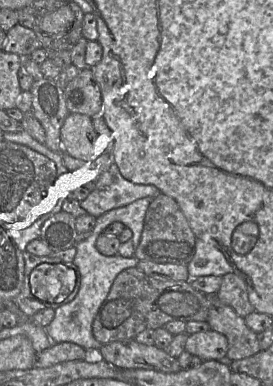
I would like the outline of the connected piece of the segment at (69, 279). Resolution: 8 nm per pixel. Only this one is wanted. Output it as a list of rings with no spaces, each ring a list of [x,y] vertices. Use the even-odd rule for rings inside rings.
[[[40,263],[29,274],[29,290],[45,307],[58,308],[66,303],[76,283],[72,263]]]

